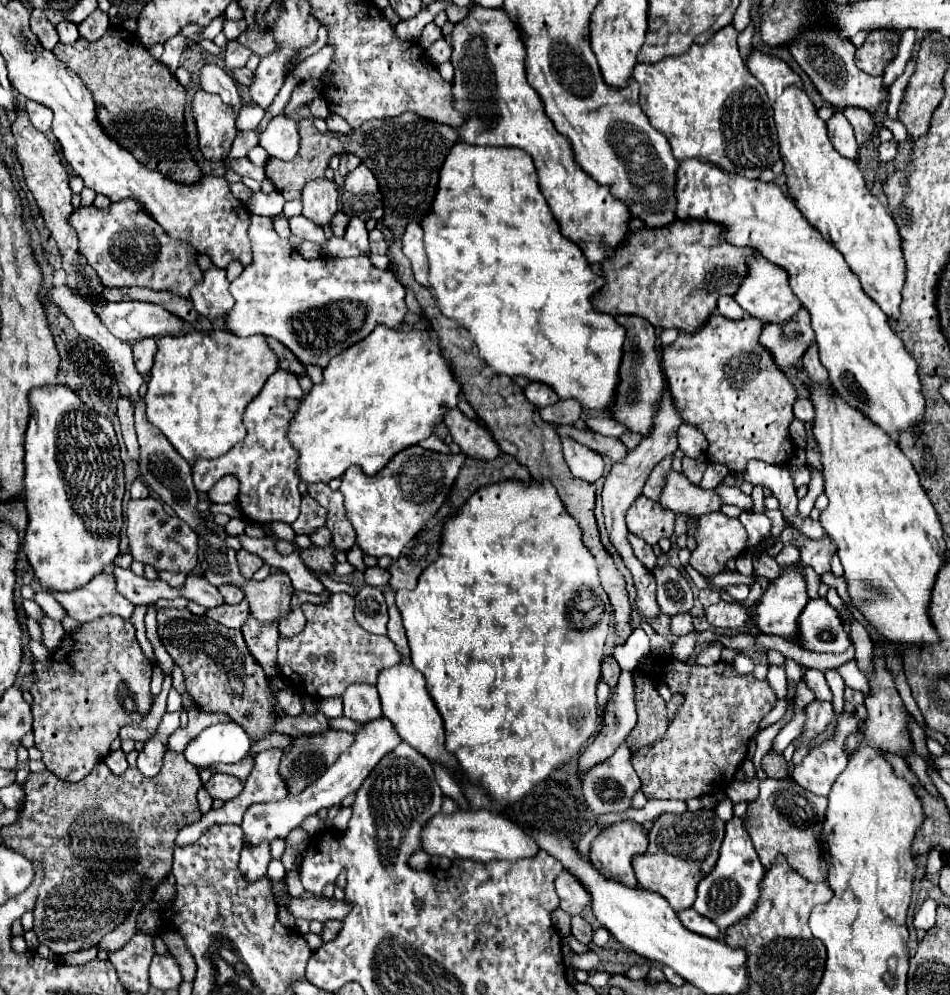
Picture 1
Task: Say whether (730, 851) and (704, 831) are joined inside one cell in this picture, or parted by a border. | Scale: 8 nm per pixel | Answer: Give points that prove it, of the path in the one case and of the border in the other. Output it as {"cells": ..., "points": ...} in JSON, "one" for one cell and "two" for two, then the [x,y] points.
{"cells":"two","points":[[692,908],[696,899],[698,884],[703,877],[709,875],[715,868],[715,863],[719,858],[719,851],[725,838],[726,824]]}

